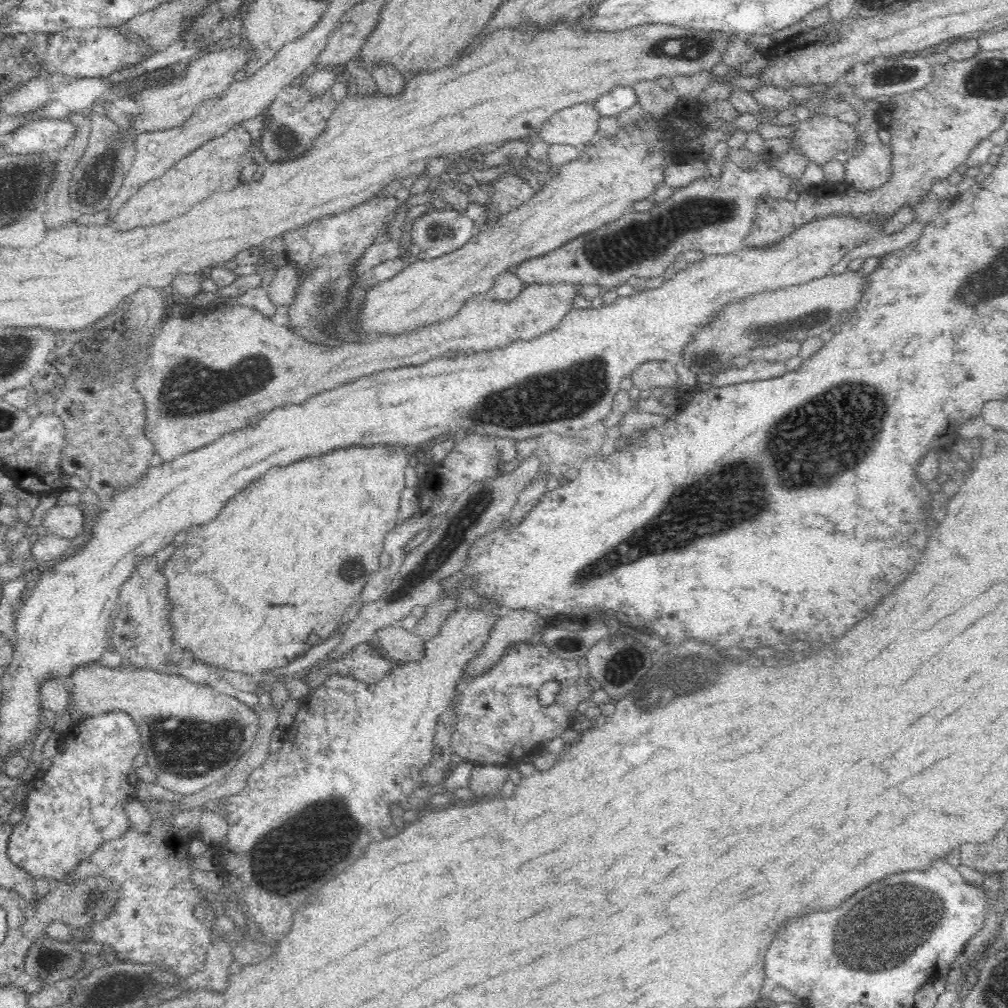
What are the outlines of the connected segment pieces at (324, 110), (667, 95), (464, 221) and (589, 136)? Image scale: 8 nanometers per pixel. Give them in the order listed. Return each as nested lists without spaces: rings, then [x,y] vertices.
[[[290,83],[283,86],[272,104],[264,110],[267,119],[261,130],[260,140],[264,158],[270,162],[288,162],[288,160],[302,158],[308,150],[312,150],[316,138],[326,130],[328,118],[332,116],[338,104],[330,89],[316,97],[303,84],[294,86]]]
[[[643,80],[631,86],[637,94],[637,102],[646,113],[656,119],[666,117],[672,112],[680,97],[674,90],[660,87],[655,80]]]
[[[451,207],[429,211],[410,222],[407,240],[412,240],[427,258],[438,258],[466,244],[476,235],[472,220]]]
[[[594,102],[578,103],[555,112],[537,133],[548,145],[586,146],[598,137],[600,117]]]

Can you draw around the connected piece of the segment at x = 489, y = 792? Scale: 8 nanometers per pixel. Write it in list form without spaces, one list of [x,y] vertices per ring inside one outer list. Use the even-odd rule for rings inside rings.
[[[476,764],[470,774],[468,787],[475,796],[491,797],[498,795],[500,788],[510,780],[509,765]]]

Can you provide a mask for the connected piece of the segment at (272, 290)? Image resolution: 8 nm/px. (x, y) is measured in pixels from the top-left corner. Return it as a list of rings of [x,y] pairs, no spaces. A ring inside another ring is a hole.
[[[289,260],[275,272],[268,290],[268,297],[276,306],[291,305],[294,302],[296,288],[300,286],[300,282],[302,282],[300,271]]]

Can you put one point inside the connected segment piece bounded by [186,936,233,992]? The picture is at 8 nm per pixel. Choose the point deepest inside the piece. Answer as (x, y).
(213, 975)

